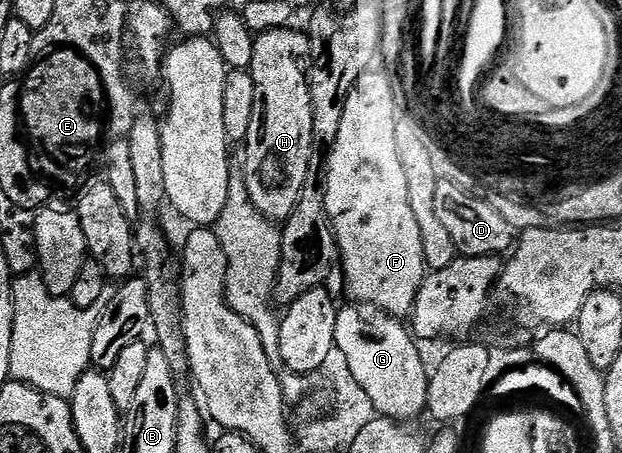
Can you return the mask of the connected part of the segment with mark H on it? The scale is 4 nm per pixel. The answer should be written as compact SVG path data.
M293 27L259 32L249 72L256 83L256 107L244 142L244 180L250 202L269 221L284 223L294 214L312 163L312 95L308 76L310 38Z

